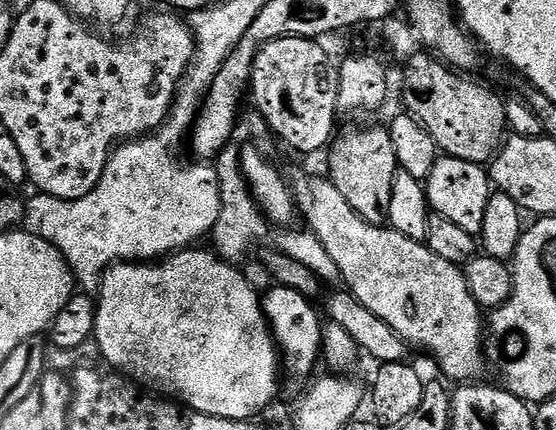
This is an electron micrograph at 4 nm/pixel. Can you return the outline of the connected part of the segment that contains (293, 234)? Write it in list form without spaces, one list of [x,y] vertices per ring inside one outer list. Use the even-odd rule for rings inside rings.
[[[235,143],[228,144],[225,149],[216,156],[214,162],[215,172],[218,173],[218,185],[221,193],[221,210],[218,213],[217,222],[211,234],[211,242],[216,255],[232,265],[242,264],[242,260],[250,251],[253,243],[265,243],[274,250],[283,252],[283,255],[293,257],[295,261],[301,261],[303,265],[313,272],[320,282],[328,287],[337,287],[342,284],[340,269],[337,263],[330,257],[328,250],[321,245],[321,241],[315,233],[309,229],[295,229],[287,227],[280,229],[271,228],[270,222],[263,214],[256,202],[253,192],[241,167],[242,148]]]

